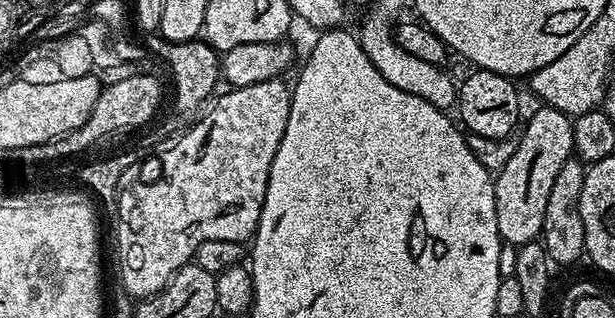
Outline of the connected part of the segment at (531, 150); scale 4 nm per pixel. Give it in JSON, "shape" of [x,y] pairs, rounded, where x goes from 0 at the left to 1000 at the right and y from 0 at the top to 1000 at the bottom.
{"shape":[[[873,333],[873,349],[850,390],[842,425],[842,469],[823,506],[816,535],[805,541],[803,632],[810,670],[810,733],[821,764],[844,770],[880,748],[888,695],[888,642],[894,623],[894,591],[914,519],[932,497],[930,374],[899,336]]]}

